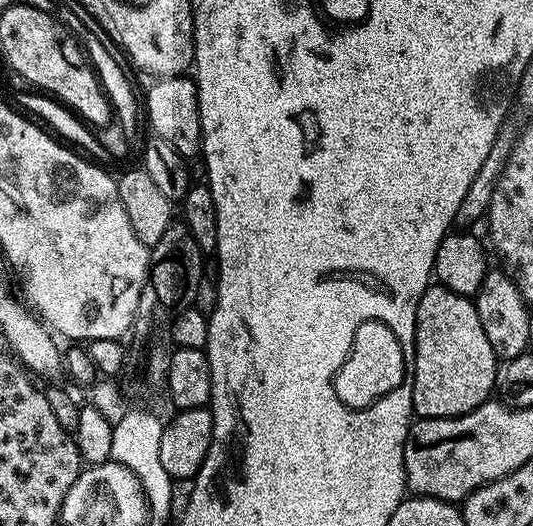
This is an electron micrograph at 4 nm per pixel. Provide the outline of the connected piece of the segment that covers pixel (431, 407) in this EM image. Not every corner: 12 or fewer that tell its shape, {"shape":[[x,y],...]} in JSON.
{"shape":[[427,287],[414,326],[414,415],[495,394],[475,300]]}

